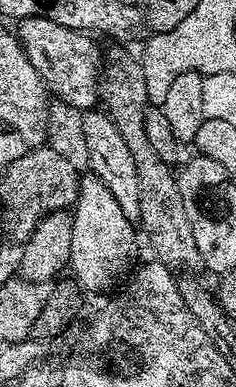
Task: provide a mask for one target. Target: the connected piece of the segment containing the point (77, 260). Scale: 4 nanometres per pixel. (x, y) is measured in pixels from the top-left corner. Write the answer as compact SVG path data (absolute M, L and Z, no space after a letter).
M94 175L80 176L79 194L73 206L71 221L70 276L78 281L79 288L88 294L103 293L111 288L114 290L132 268L131 256L135 253L136 226L128 219L125 211L117 203L117 199L113 197L113 191L109 191L109 187Z

